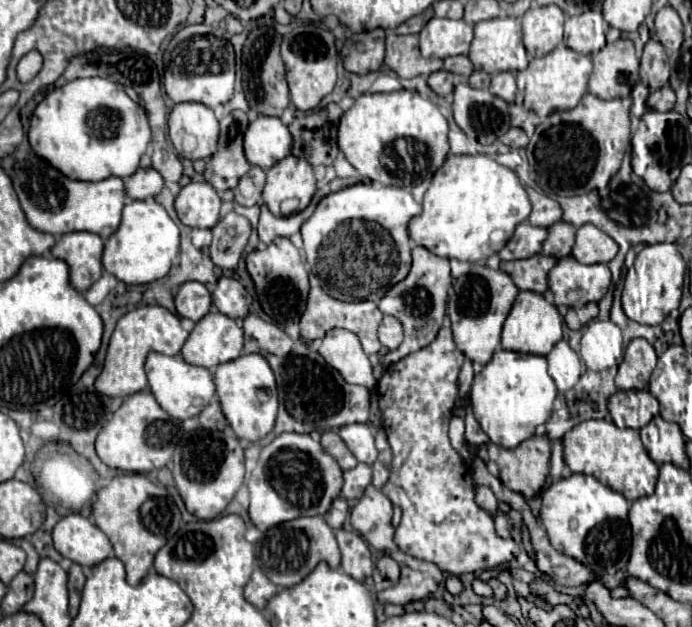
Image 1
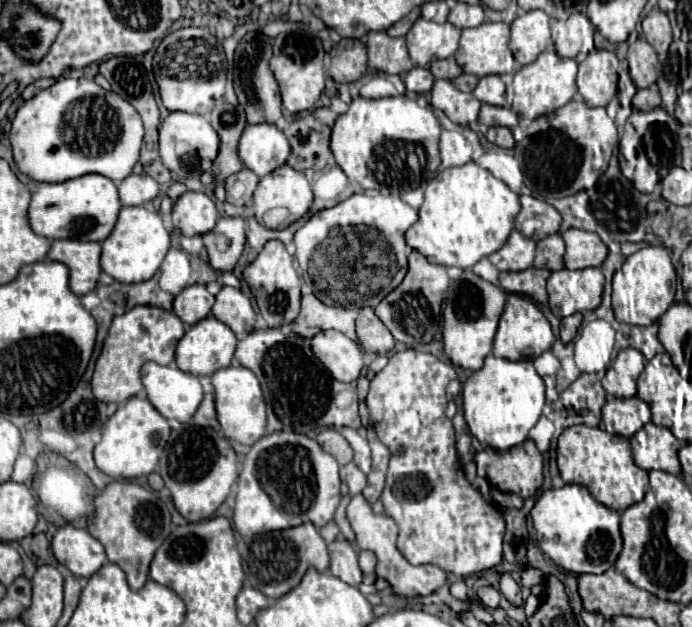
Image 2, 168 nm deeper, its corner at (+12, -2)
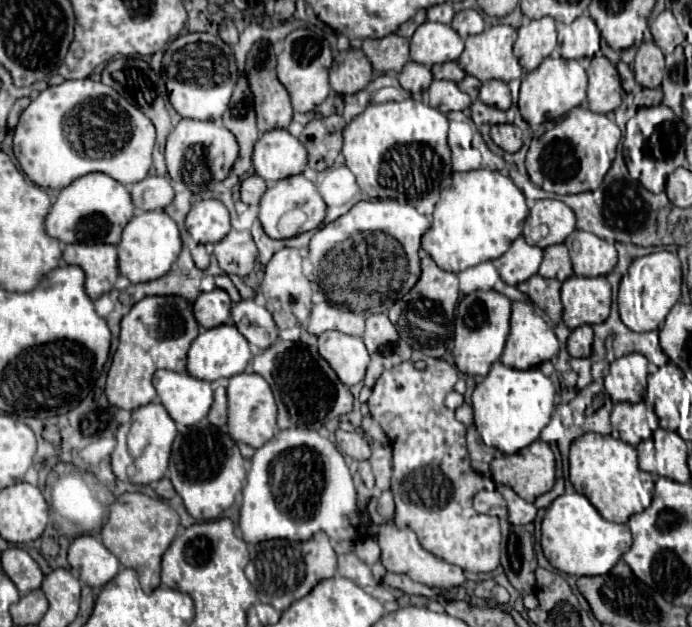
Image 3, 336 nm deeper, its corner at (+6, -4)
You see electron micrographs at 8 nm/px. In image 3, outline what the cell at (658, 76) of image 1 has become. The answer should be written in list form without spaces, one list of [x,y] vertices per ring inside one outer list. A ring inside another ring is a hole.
[[[644,42],[634,60],[636,82],[644,88],[658,88],[664,78],[664,56],[654,42]]]

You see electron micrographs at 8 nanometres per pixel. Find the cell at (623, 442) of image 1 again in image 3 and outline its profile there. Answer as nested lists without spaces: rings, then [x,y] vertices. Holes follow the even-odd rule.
[[[586,432],[570,446],[570,482],[606,520],[620,524],[628,522],[632,514],[646,510],[654,494],[654,476],[638,468],[636,448],[612,436],[594,432]]]

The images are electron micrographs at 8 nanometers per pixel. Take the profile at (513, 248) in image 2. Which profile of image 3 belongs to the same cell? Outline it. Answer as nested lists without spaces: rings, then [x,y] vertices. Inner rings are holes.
[[[520,236],[512,242],[510,250],[504,256],[494,260],[494,266],[498,268],[500,278],[506,284],[516,286],[534,276],[538,272],[540,262],[542,262],[542,248],[526,244],[526,240]]]

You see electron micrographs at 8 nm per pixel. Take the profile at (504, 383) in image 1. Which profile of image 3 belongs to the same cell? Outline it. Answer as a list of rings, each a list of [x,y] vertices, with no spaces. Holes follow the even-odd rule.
[[[494,362],[486,378],[474,388],[472,408],[474,424],[486,446],[498,448],[504,454],[516,454],[534,440],[538,440],[542,428],[550,422],[554,412],[554,384],[540,368],[516,370]]]

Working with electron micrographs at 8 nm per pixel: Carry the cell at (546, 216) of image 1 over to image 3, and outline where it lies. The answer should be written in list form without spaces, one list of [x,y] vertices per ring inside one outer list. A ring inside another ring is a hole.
[[[536,200],[530,208],[530,216],[524,222],[524,234],[528,236],[528,232],[540,224],[548,226],[548,236],[540,238],[536,246],[546,248],[564,242],[566,236],[574,232],[576,218],[574,212],[560,200]]]

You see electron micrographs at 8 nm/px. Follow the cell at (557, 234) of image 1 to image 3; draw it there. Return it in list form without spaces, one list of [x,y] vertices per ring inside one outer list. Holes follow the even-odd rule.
[[[554,244],[544,248],[544,260],[538,270],[544,278],[558,278],[560,282],[572,276],[572,264],[568,256],[568,248],[564,244]]]

